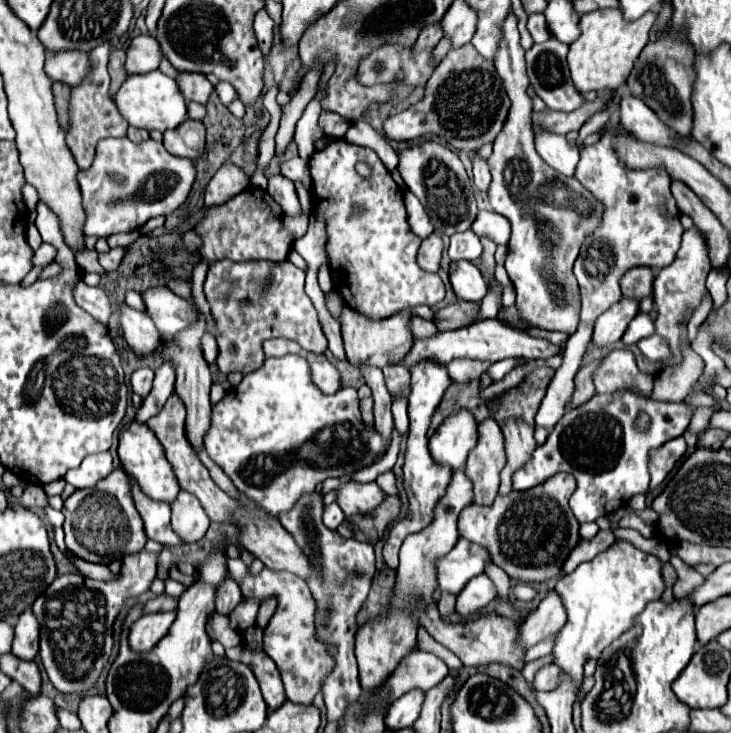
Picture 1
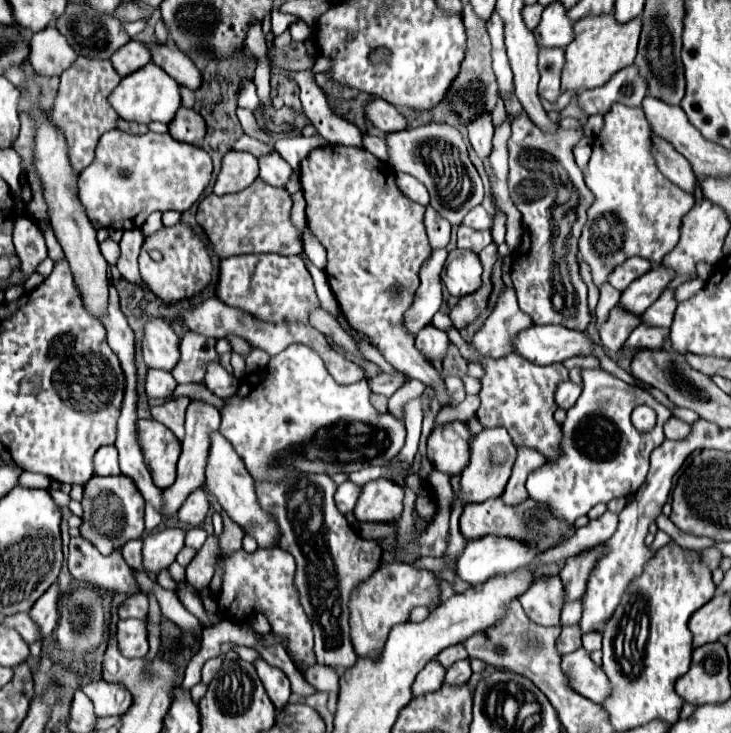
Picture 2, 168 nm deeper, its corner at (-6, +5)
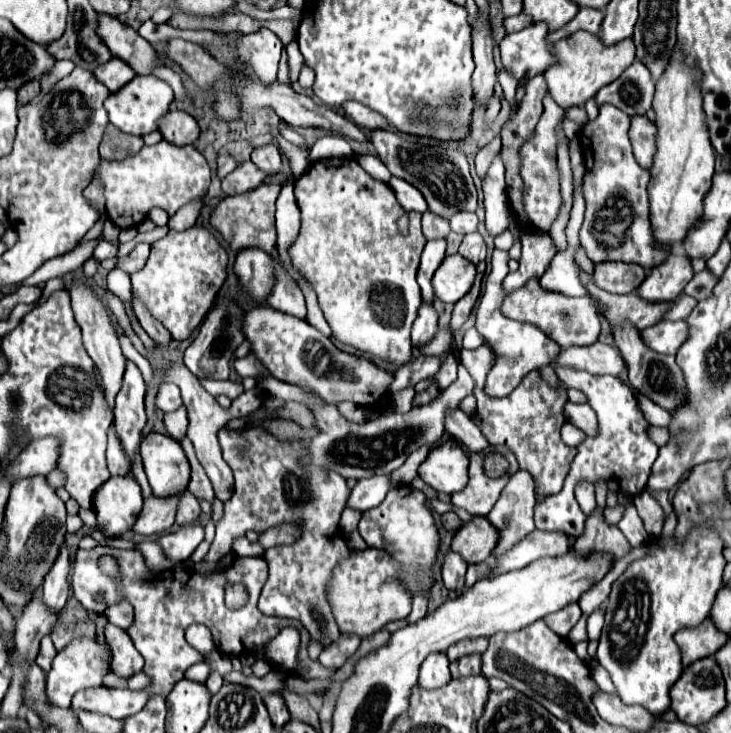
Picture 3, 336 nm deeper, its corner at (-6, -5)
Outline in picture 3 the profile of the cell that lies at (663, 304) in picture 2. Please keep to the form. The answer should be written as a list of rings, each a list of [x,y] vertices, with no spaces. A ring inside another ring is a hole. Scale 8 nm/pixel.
[[[681,294],[681,296],[671,304],[671,308],[663,314],[663,320],[683,320],[683,318],[687,318],[687,316],[691,314],[691,310],[695,308],[695,304],[697,304],[695,298],[687,296],[687,294]]]

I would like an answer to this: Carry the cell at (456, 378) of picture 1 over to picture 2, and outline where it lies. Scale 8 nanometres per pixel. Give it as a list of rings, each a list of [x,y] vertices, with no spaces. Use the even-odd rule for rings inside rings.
[[[503,286],[489,318],[475,332],[471,344],[477,346],[481,356],[499,360],[515,352],[513,338],[529,326],[533,326],[533,320],[519,310],[515,290],[511,286]]]

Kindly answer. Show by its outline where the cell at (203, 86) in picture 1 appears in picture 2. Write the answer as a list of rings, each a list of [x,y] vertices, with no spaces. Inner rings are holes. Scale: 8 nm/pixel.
[[[149,44],[151,62],[163,68],[169,76],[173,76],[181,86],[197,90],[201,86],[201,74],[195,64],[177,48],[167,44]]]

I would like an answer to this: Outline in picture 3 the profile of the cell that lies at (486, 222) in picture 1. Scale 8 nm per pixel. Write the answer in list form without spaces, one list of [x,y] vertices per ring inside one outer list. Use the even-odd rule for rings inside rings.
[[[461,212],[461,214],[455,214],[453,218],[449,218],[449,224],[451,224],[451,230],[453,232],[465,236],[465,234],[477,232],[479,220],[477,220],[477,214],[475,212]]]

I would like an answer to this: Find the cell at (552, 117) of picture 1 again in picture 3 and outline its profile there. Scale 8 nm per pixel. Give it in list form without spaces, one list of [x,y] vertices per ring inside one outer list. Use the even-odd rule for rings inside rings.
[[[635,60],[615,82],[601,88],[595,96],[597,106],[613,104],[629,116],[645,114],[653,104],[655,84],[649,70]],[[631,82],[631,84],[629,84]]]

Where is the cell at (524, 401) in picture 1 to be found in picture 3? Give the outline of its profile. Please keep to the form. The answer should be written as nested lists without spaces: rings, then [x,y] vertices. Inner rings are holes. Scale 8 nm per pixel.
[[[487,346],[475,350],[463,350],[463,366],[469,370],[469,374],[475,380],[473,394],[477,398],[477,412],[473,422],[477,422],[487,442],[491,446],[507,446],[513,450],[519,468],[527,470],[533,476],[539,500],[549,494],[557,494],[577,454],[577,448],[567,446],[559,436],[559,430],[565,422],[563,406],[569,400],[567,386],[563,382],[559,382],[559,386],[551,386],[541,378],[539,370],[533,370],[521,380],[521,384],[507,398],[487,398],[483,388],[485,388],[487,372],[493,366],[493,352]]]

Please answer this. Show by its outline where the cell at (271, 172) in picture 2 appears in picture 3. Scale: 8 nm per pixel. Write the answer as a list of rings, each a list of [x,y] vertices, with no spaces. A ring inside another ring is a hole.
[[[267,144],[263,148],[257,148],[253,154],[251,154],[251,160],[253,164],[263,170],[267,176],[273,176],[273,174],[279,174],[283,170],[283,158],[281,158],[281,152],[277,146],[273,144]]]

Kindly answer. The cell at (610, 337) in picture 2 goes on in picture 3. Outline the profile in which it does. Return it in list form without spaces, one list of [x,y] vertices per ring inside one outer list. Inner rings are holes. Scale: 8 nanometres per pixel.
[[[589,284],[587,288],[593,296],[599,298],[599,302],[603,306],[603,316],[609,324],[611,334],[615,328],[623,326],[625,322],[633,324],[637,330],[645,330],[645,328],[657,324],[669,306],[669,304],[641,302],[641,298],[637,298],[637,294],[625,294],[625,296],[609,294],[609,292],[597,288],[595,284]]]

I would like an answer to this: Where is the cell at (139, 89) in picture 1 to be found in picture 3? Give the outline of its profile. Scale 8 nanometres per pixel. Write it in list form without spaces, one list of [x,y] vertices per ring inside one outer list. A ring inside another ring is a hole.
[[[135,76],[129,84],[125,84],[121,90],[113,92],[105,100],[105,110],[109,114],[109,120],[113,126],[117,126],[121,132],[145,136],[153,130],[157,130],[157,122],[165,112],[169,112],[169,106],[173,102],[173,90],[167,82],[155,78],[155,76]]]

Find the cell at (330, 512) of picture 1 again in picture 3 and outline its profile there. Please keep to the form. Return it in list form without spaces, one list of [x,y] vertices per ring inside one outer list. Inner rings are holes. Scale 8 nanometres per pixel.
[[[373,476],[359,480],[347,498],[347,508],[365,512],[383,502],[387,492],[389,492],[389,476]]]

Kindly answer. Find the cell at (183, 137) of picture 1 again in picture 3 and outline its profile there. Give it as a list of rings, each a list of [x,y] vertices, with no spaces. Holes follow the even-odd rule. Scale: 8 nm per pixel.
[[[181,110],[167,112],[159,120],[159,132],[167,142],[175,146],[189,146],[189,144],[195,144],[195,140],[199,138],[199,126],[195,118]]]

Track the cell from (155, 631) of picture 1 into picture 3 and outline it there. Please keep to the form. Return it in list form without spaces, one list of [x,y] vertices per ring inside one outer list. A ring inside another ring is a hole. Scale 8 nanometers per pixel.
[[[109,624],[105,628],[105,638],[111,648],[111,670],[117,676],[129,678],[135,672],[143,670],[143,658],[125,630]]]

